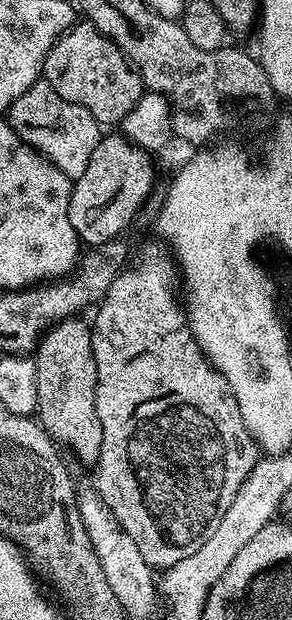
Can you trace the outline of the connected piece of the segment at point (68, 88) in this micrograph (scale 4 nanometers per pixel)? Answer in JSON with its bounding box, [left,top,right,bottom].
[42,23,145,127]

